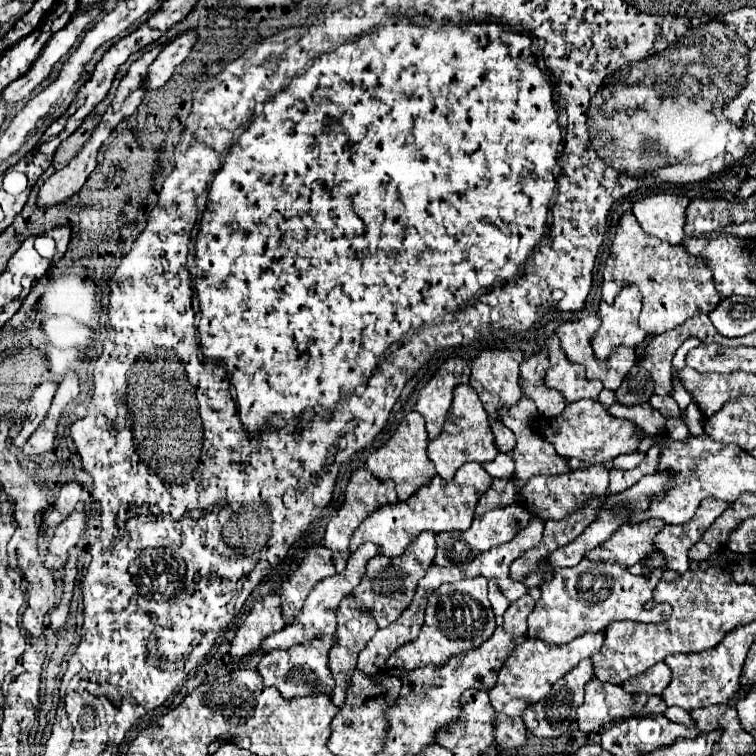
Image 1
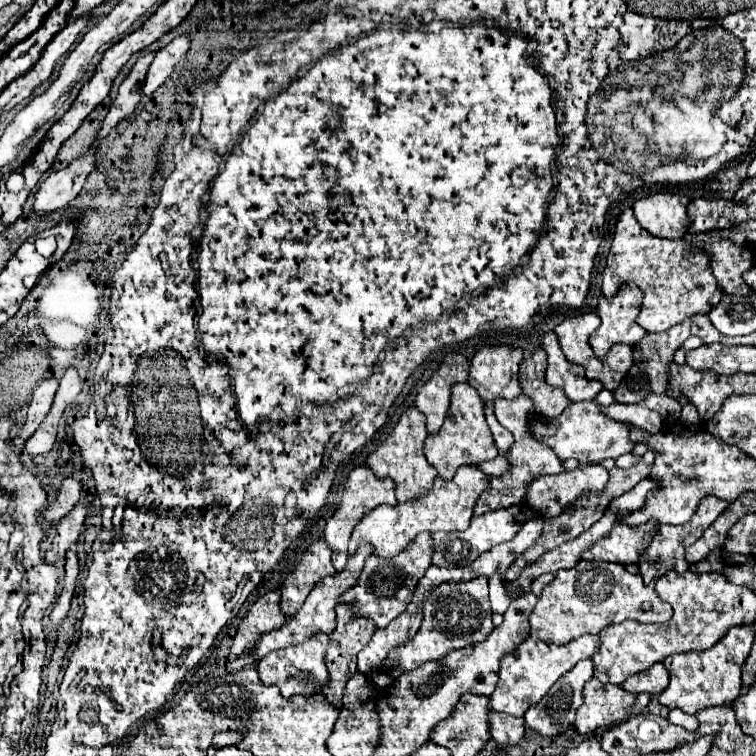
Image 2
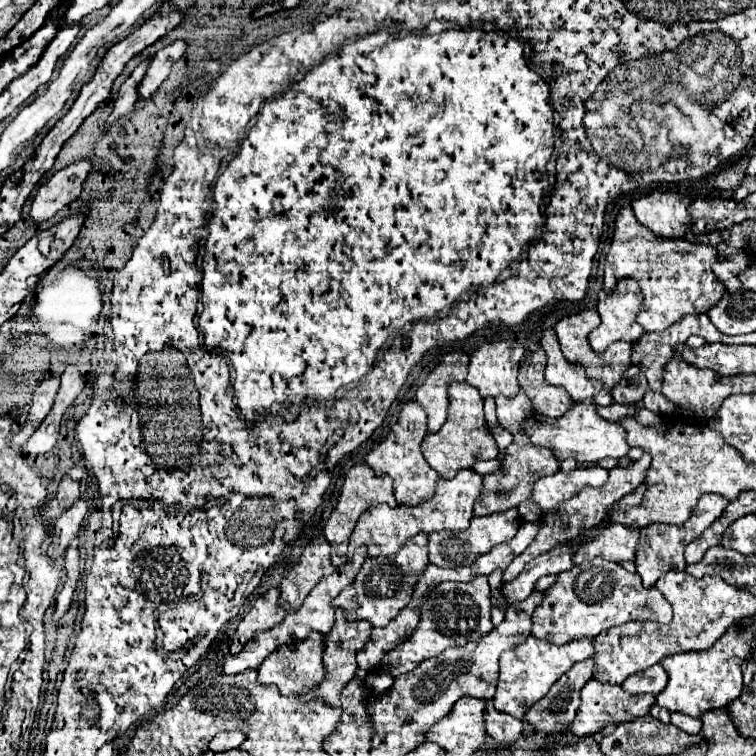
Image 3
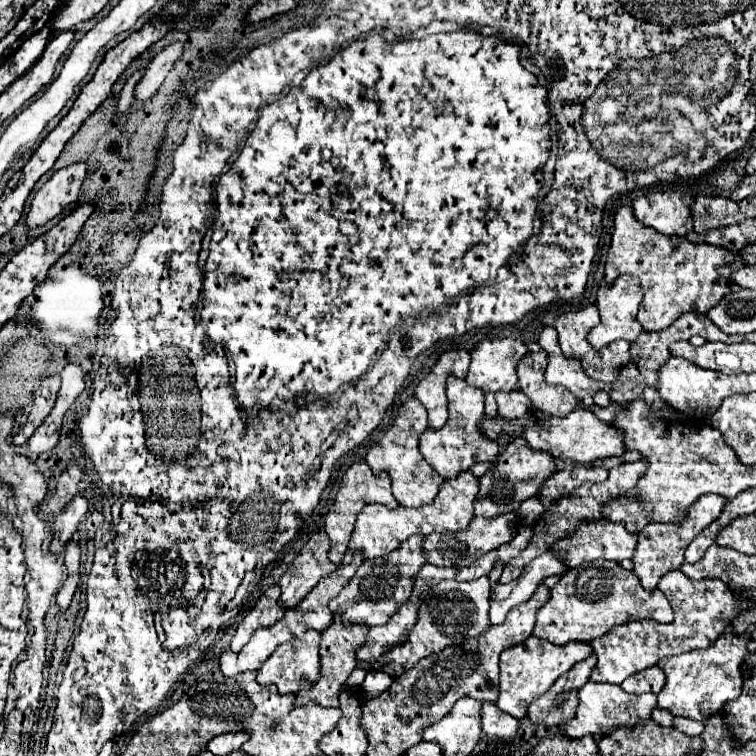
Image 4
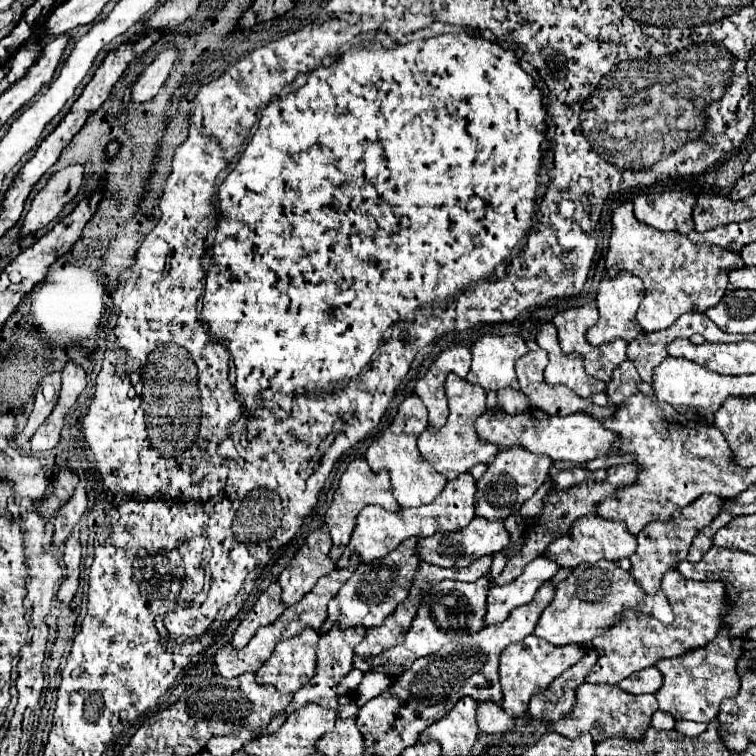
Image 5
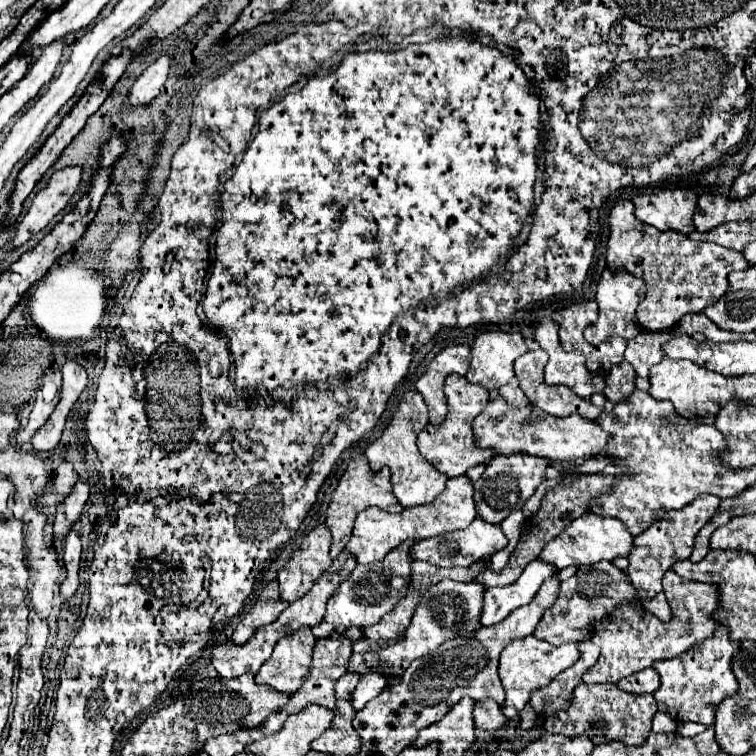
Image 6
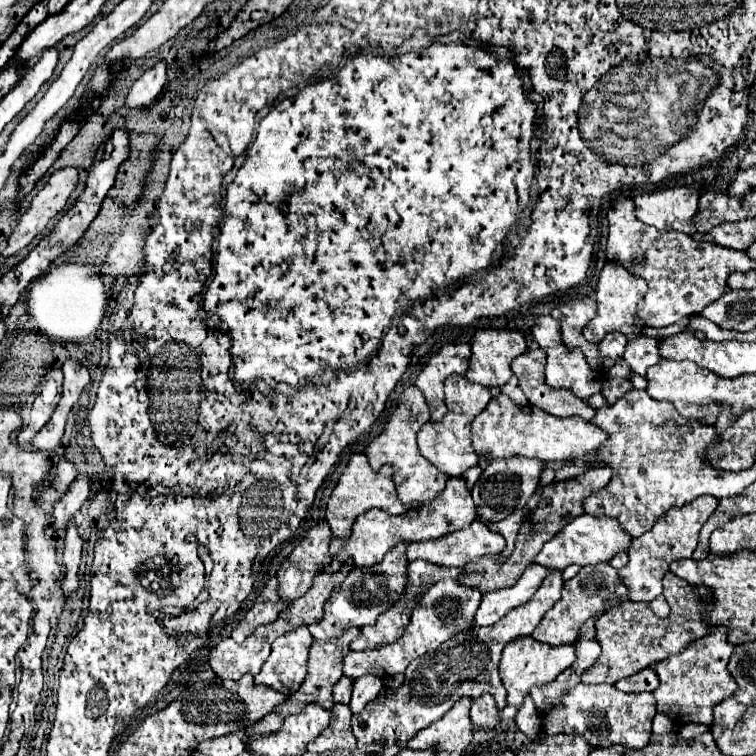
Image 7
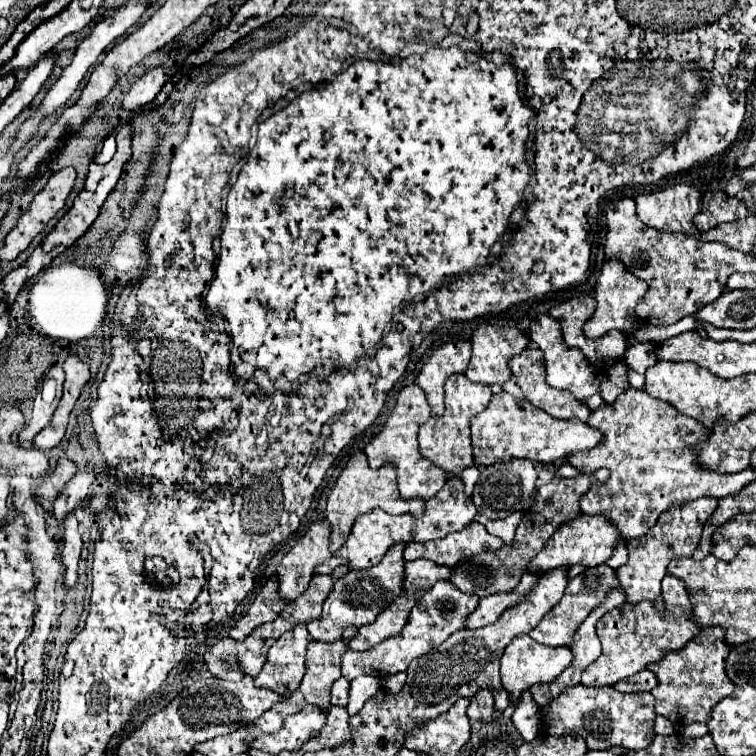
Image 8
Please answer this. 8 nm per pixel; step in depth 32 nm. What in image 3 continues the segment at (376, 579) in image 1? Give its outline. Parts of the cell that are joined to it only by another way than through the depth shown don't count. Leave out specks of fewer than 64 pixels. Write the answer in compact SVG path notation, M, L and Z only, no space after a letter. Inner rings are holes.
M416 534L396 556L366 558L356 580L334 600L334 608L344 610L346 620L368 620L372 626L386 626L408 602L420 572L428 566L428 536Z

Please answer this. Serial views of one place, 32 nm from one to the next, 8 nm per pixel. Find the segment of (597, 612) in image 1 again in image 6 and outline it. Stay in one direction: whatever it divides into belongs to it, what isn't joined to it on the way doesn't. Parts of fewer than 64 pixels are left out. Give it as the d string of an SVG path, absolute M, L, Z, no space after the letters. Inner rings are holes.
M602 560L590 566L580 566L578 572L560 584L560 596L554 602L552 608L548 608L538 622L532 636L546 640L552 646L560 646L566 642L582 642L590 638L590 630L606 618L614 608L618 608L622 602L642 602L634 594L636 590L630 586L628 578L622 570L612 566L612 562ZM660 592L658 596L654 596L652 600L644 600L644 606L646 606L646 610L652 612L656 618L660 618L660 620L664 620L664 622L672 620L672 612L670 612L668 600L666 600L666 596L664 596L662 592Z

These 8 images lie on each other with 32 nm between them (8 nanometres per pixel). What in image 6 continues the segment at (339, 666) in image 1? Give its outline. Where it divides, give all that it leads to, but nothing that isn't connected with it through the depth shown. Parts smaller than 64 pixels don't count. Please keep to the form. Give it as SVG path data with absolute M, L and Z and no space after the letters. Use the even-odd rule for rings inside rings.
M348 628L344 634L334 634L332 638L326 638L326 640L318 640L316 642L316 648L312 650L312 668L310 668L310 674L308 674L308 680L302 684L302 688L298 692L294 692L288 700L288 704L284 708L278 708L276 712L272 712L272 716L268 716L268 720L256 728L260 730L262 734L274 734L280 730L280 712L282 714L296 714L300 712L306 704L318 704L318 706L324 706L324 708L334 708L336 706L336 698L334 698L334 684L340 676L346 674L346 664L348 664L348 658L352 654L352 644L362 638L362 628Z

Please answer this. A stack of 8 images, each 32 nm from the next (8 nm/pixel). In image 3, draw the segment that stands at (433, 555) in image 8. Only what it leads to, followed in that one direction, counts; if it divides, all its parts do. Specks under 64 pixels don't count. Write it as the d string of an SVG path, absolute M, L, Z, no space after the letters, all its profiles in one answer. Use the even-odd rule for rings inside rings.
M516 508L500 512L500 514L490 514L490 516L474 516L470 526L464 532L432 532L428 536L428 558L430 564L442 566L442 568L452 568L452 566L468 566L468 558L478 558L480 554L488 552L492 546L508 542L516 536L518 528L522 526L522 518Z

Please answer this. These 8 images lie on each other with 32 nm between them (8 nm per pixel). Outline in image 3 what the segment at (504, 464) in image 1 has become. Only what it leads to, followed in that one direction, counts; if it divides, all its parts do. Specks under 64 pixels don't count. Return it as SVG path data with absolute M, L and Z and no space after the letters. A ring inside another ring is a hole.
M496 458L496 460L488 460L488 462L476 462L474 466L472 466L472 470L476 472L476 474L492 474L492 472L500 472L500 464L502 464L502 460L500 458Z

